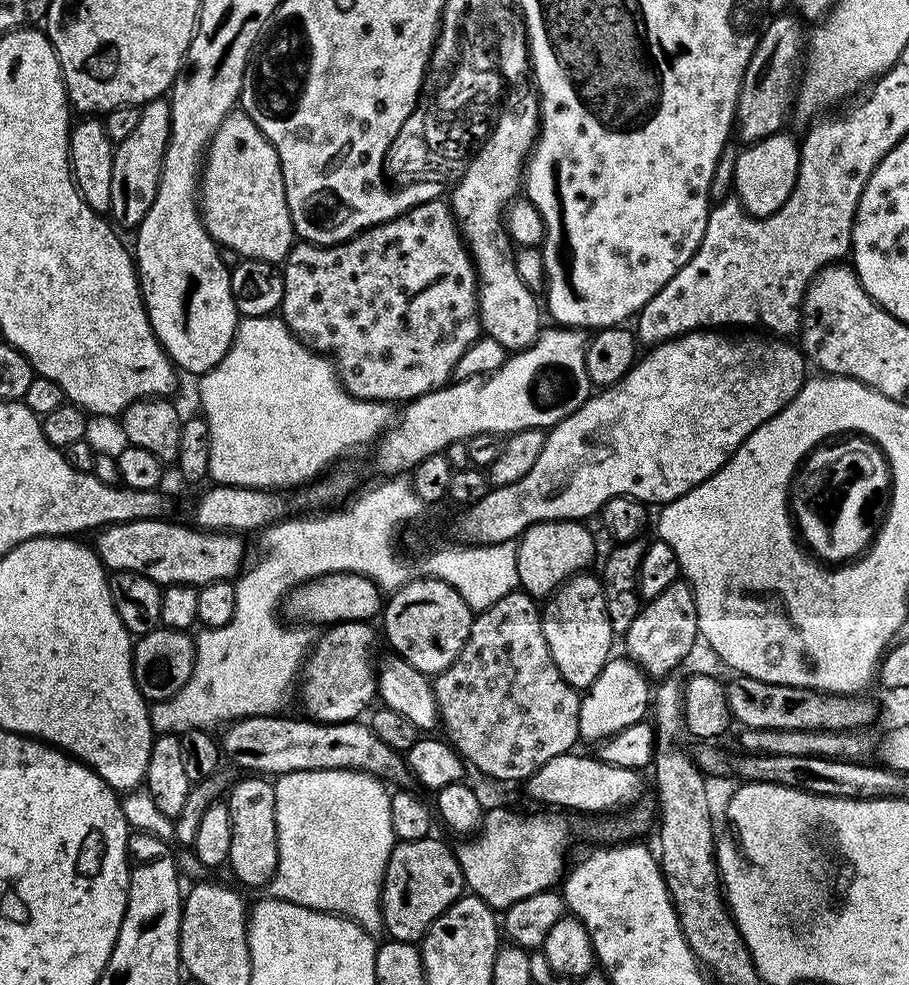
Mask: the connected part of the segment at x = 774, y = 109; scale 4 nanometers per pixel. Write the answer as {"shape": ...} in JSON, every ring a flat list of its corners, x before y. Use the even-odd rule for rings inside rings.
{"shape":[[792,14,773,15,771,17,773,20,768,25,766,25,767,23,763,25,756,42,756,49,752,52,750,62,742,74,742,82,736,99,734,128,737,133,740,131,740,136,744,139,745,145,756,144,762,138,777,135,783,129,780,127,783,126,788,112,790,116,790,109,796,99,798,73,802,68,802,41,805,39,806,32,805,29,800,29,801,21,795,15,792,15,793,17,788,15]]}

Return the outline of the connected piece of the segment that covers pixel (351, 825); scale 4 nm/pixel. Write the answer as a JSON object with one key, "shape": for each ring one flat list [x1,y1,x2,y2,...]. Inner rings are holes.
{"shape":[[314,770,313,772,288,772,275,781,276,785,276,829,278,830,278,866,273,878,270,891,277,900,285,900,298,906,313,908,319,912,330,912,334,916,344,916,353,920,358,927,366,930,373,938,384,932,384,921,380,918,380,891,384,881,386,862,390,862,390,854,398,841,394,830,390,826,390,792,385,781,378,780,369,772,355,772,354,770]]}

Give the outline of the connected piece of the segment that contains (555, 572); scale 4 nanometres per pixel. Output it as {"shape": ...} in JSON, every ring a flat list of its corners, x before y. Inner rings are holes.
{"shape":[[547,520,530,526,515,541,518,584,533,598,547,598,571,576,583,573,596,556,596,540,587,523]]}

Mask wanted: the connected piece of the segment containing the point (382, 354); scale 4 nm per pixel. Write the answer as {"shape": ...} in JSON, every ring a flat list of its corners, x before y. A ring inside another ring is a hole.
{"shape":[[432,199,430,202,420,204,416,208,411,208,408,212,403,212,400,216,395,216,392,220,387,220,381,224,375,224,372,228,365,228,363,232,352,236,346,242,341,244,305,244,303,242,293,243,291,252,288,253,287,260,283,261,282,271,284,273,284,297,280,303,278,312,282,317,288,329,294,333,305,346,311,348,314,352,319,352,329,357,335,367,337,376,340,377,340,383,351,394,360,400,378,400,381,402,393,402,392,400,400,400,399,402,407,402,417,400,420,396,426,395,427,392,433,392,435,388,445,387,452,380,452,371,458,362,458,358,462,358,462,354,466,354,466,350,470,350,470,346,475,340,481,339,482,329,480,326,480,301,478,299,478,277,476,275,476,265,472,263,472,254,468,250,468,245,464,243,464,238,460,234,460,226,456,223,456,215,452,213,451,203,447,199]]}

